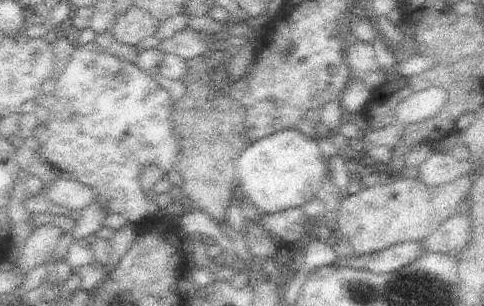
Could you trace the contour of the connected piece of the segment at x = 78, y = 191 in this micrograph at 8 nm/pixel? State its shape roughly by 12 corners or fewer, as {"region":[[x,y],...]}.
{"region":[[58,179],[36,197],[74,215],[96,197],[92,187]]}

